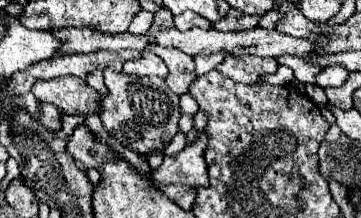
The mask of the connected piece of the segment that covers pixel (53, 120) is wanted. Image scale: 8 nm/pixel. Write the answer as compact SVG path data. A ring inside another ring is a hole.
M46 104L46 114L42 114L40 116L40 122L48 128L48 130L52 130L52 132L56 132L56 130L60 130L60 112L56 112L56 108L52 106L52 104Z

